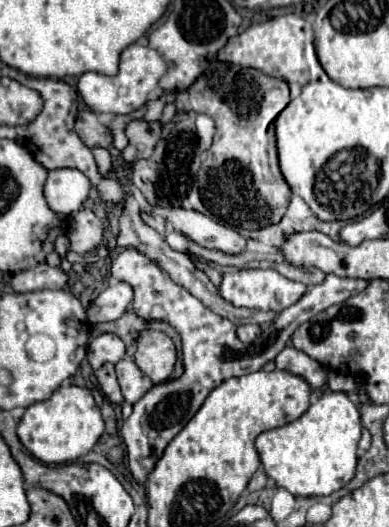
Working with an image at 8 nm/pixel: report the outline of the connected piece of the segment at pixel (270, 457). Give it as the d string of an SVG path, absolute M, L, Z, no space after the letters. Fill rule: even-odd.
M325 392L309 410L287 426L261 432L255 440L265 474L293 496L329 496L343 488L357 466L361 418L357 404L345 392Z

